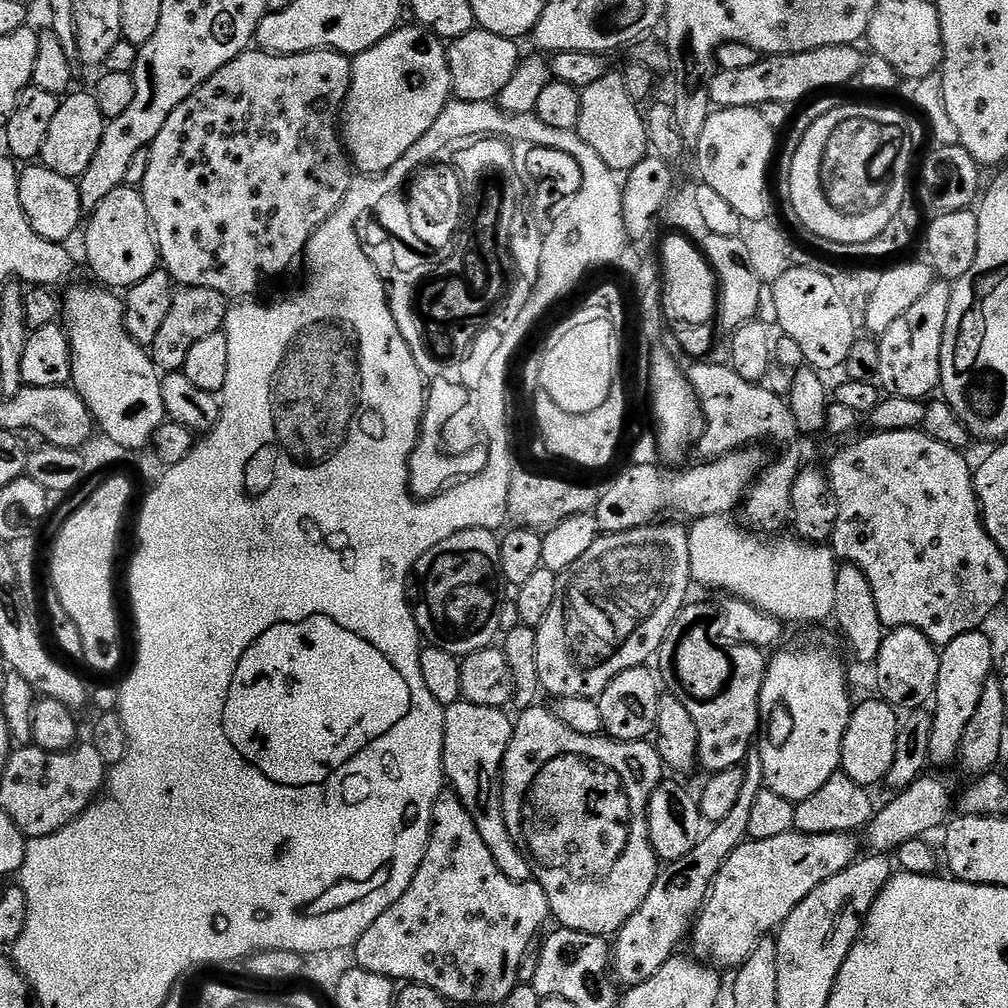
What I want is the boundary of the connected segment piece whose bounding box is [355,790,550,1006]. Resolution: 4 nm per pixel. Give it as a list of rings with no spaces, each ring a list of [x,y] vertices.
[[[445,790],[434,802],[432,833],[422,866],[418,866],[418,874],[414,874],[414,882],[410,882],[406,894],[362,934],[355,946],[356,967],[393,982],[430,986],[453,1005],[500,1006],[518,985],[524,955],[532,943],[537,943],[540,927],[549,920],[546,890],[533,879],[514,882],[506,878],[506,874],[498,870],[498,862],[494,862],[494,854],[490,854],[486,842],[482,842],[482,834],[478,834],[474,818],[470,818],[458,794]]]

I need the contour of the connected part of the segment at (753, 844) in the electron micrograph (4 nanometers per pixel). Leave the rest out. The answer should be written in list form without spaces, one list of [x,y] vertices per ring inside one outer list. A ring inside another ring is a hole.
[[[790,831],[786,834],[778,834],[778,838],[766,838],[765,840],[749,839],[747,842],[740,844],[734,850],[734,854],[730,854],[730,858],[726,858],[726,862],[722,866],[722,870],[714,878],[712,889],[708,891],[708,900],[704,907],[700,909],[700,915],[697,916],[695,925],[690,933],[690,944],[692,940],[691,955],[701,962],[711,961],[717,969],[735,970],[743,964],[744,959],[748,957],[754,950],[754,946],[758,946],[758,942],[765,938],[771,937],[773,933],[783,924],[785,918],[797,908],[797,906],[812,893],[816,887],[822,882],[826,882],[830,878],[834,878],[834,874],[844,872],[852,864],[855,864],[858,857],[861,855],[860,844],[856,841],[857,837],[851,832],[835,832],[834,834],[802,834],[798,831]]]

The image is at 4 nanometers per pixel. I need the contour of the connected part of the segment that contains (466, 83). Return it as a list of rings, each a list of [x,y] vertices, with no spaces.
[[[479,26],[462,34],[462,38],[451,41],[447,49],[452,96],[466,102],[495,101],[502,90],[506,90],[510,78],[514,78],[522,59],[520,46],[515,40],[502,38],[502,34],[490,34],[490,30]]]

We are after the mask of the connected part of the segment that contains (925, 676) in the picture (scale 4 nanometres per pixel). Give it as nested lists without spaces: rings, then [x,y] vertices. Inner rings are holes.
[[[894,628],[885,635],[874,665],[876,688],[886,703],[897,710],[920,710],[936,695],[940,652],[916,628]]]

